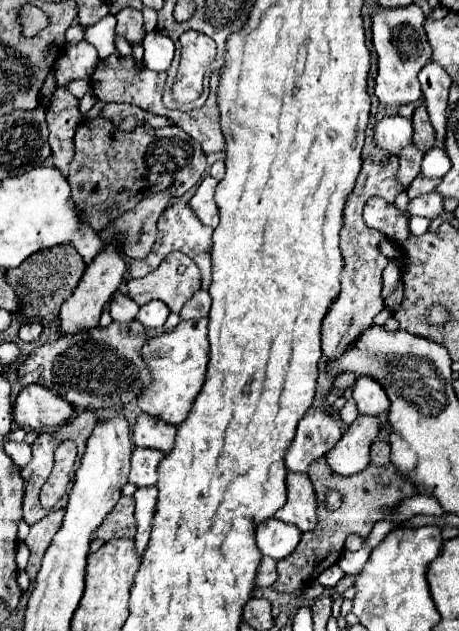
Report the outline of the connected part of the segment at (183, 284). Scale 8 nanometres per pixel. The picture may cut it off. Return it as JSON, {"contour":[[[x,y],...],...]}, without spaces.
{"contour":[[[172,252],[152,274],[138,278],[138,280],[136,278],[128,280],[128,296],[132,300],[136,300],[136,304],[140,304],[140,306],[150,300],[162,300],[172,312],[180,312],[184,302],[188,298],[192,298],[192,294],[196,290],[200,290],[200,280],[202,280],[202,276],[200,276],[200,270],[194,264],[194,260],[182,252]]]}

